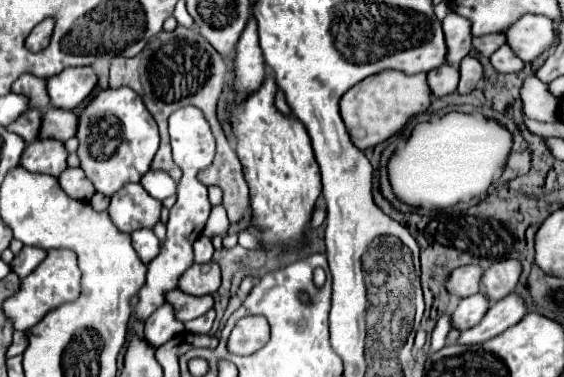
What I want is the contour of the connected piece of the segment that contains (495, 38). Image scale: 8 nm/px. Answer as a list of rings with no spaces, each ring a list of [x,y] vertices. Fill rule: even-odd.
[[[494,33],[494,35],[486,35],[486,37],[476,37],[474,39],[474,49],[478,49],[482,55],[490,57],[498,47],[502,47],[506,43],[506,35],[502,33]]]

